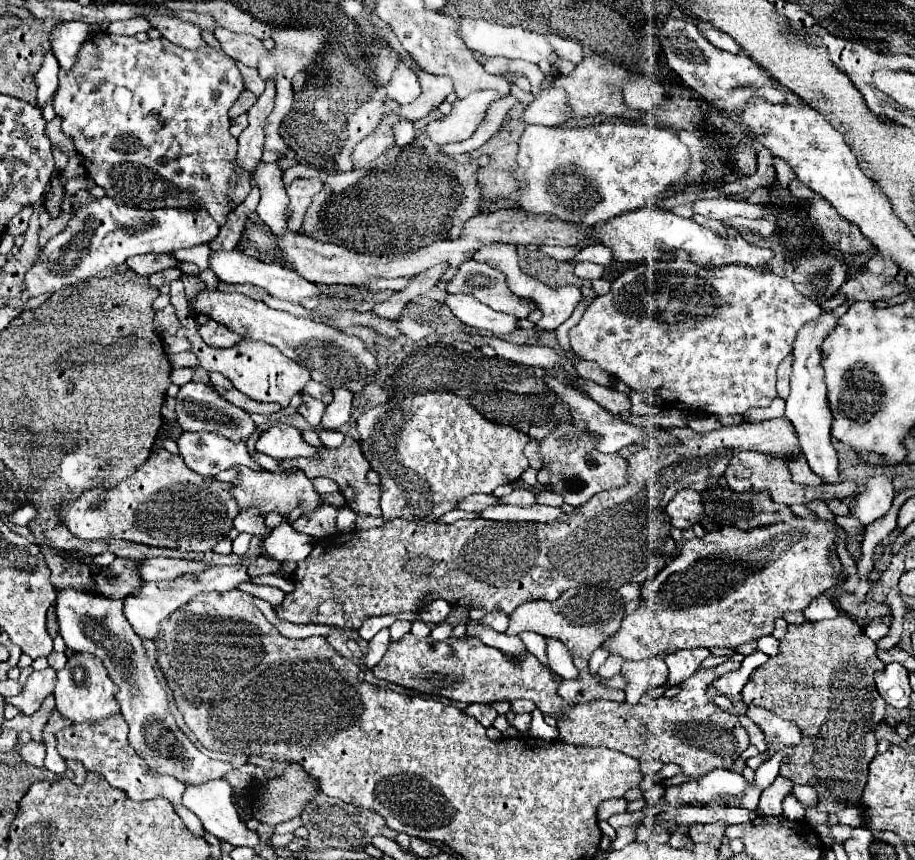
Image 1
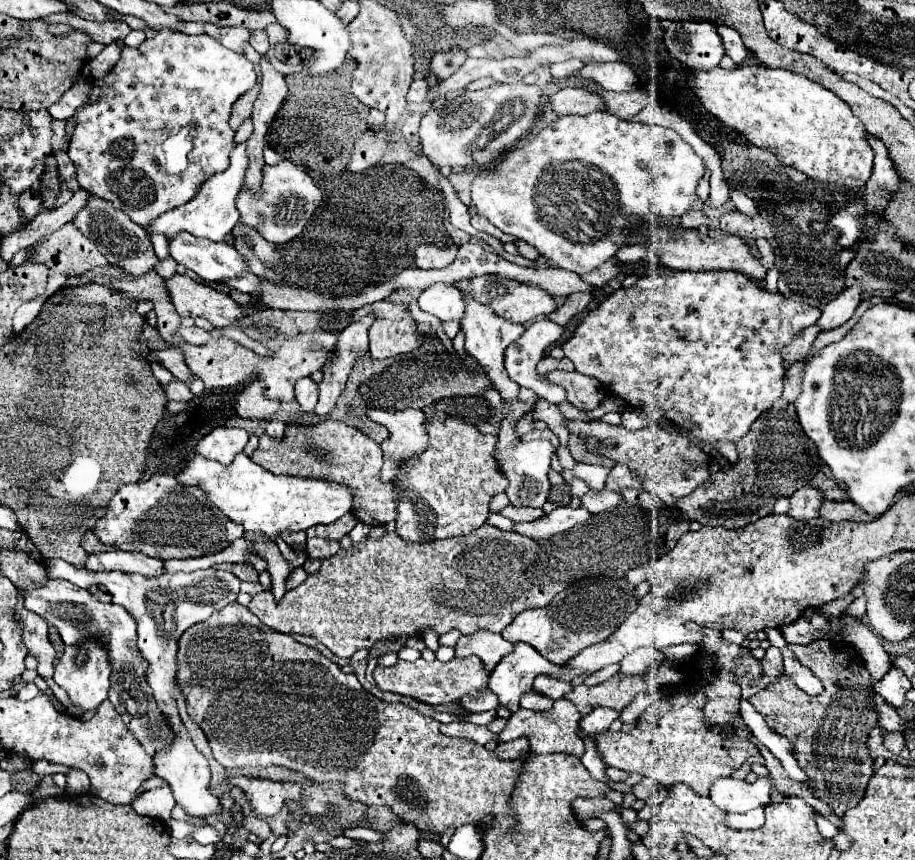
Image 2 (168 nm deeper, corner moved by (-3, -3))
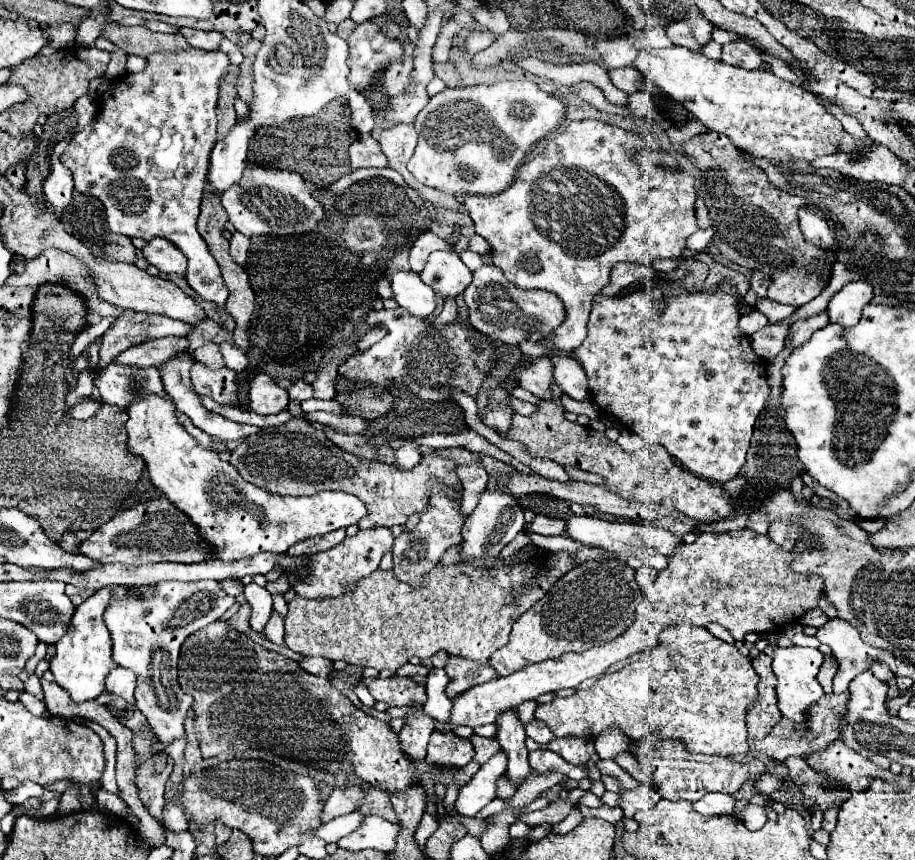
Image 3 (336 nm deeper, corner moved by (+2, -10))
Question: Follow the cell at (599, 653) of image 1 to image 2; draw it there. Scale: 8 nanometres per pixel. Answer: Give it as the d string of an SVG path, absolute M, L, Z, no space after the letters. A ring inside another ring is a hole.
M514 645L514 651L506 655L490 675L488 687L498 695L498 705L510 713L520 709L520 697L532 691L536 675L558 673L558 665L546 661L530 645Z

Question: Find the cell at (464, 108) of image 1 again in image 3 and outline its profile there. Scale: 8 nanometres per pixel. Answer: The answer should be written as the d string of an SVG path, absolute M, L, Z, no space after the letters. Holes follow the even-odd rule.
M529 80L467 86L461 90L447 88L435 94L417 116L419 144L407 168L421 184L457 198L465 194L497 194L513 182L527 150L555 130L563 114L565 104Z

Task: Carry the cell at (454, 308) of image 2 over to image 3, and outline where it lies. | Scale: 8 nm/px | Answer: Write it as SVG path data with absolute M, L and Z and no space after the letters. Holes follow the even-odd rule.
M395 272L391 278L393 298L399 302L401 308L409 310L413 316L429 318L437 310L437 296L435 292L423 284L419 274L415 272Z

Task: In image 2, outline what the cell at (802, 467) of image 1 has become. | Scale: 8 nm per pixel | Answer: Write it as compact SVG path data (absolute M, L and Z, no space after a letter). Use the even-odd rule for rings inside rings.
M804 485L790 497L788 515L794 519L814 519L820 511L820 505L822 505L822 491L812 485Z

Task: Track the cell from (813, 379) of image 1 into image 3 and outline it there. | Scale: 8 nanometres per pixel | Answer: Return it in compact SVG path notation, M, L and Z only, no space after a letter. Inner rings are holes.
M859 280L859 282L849 282L845 284L831 300L827 306L829 322L831 324L841 324L841 326L853 326L861 318L863 306L873 298L873 288Z

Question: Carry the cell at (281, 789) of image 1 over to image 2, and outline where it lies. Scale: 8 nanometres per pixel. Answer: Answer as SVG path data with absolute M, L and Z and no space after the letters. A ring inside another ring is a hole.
M256 815L246 817L246 819L242 821L242 827L244 827L246 831L254 833L260 841L266 841L266 839L268 839L268 835L270 835L270 827L268 827L268 823L266 823L264 819L256 817Z

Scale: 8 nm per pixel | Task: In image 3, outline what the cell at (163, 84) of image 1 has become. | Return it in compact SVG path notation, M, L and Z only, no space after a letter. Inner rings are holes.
M189 48L179 52L155 52L153 56L147 56L145 62L143 72L125 74L123 78L109 82L105 96L99 100L97 116L73 136L71 144L61 154L61 162L73 172L77 192L95 196L103 202L111 232L143 240L153 240L157 236L171 240L189 258L187 284L201 298L223 306L229 298L229 288L195 226L209 170L209 156L217 142L215 110L219 88L221 80L227 76L231 60L223 52Z

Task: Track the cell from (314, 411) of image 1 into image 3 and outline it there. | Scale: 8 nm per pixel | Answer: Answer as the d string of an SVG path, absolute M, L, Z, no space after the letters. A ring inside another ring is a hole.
M295 380L293 386L291 386L287 392L289 392L289 400L297 400L297 402L303 402L303 400L313 398L313 388L311 388L311 384L307 384L307 382L303 382L303 380Z

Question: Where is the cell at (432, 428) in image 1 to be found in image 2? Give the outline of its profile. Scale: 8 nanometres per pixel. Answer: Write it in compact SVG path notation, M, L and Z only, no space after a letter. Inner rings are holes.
M446 417L444 421L428 421L426 431L430 435L430 447L412 457L408 463L404 463L396 477L392 479L394 485L398 485L398 519L396 519L396 533L406 543L428 543L436 539L450 539L458 535L468 535L474 529L478 529L488 519L488 503L496 493L506 491L506 477L498 473L498 467L494 465L494 435L482 435L474 425L464 423L454 417Z

